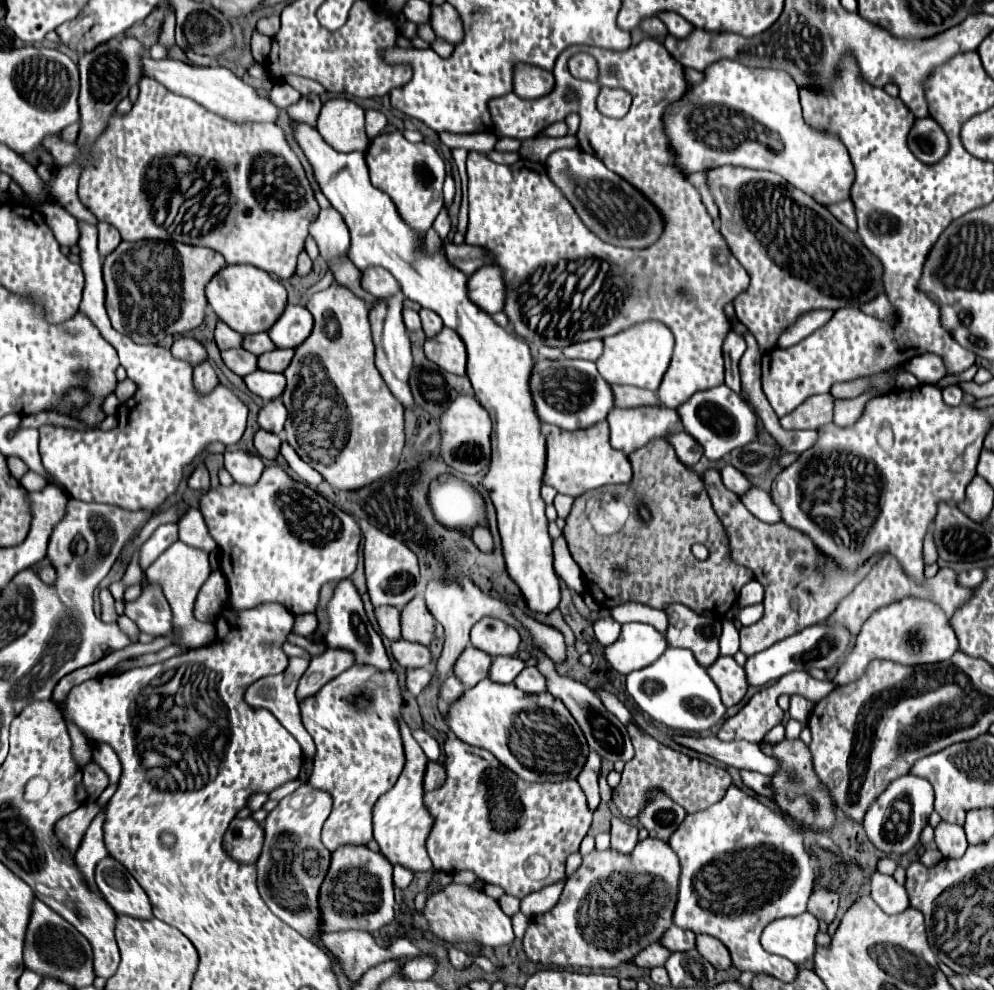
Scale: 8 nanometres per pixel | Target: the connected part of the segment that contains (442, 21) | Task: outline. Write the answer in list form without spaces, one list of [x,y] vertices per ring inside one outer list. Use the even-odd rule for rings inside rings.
[[[450,3],[432,5],[430,27],[434,29],[436,37],[440,37],[452,45],[456,45],[462,39],[462,21]]]

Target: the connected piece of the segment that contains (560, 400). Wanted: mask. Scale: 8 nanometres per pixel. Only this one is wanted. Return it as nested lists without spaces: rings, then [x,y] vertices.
[[[564,357],[556,361],[538,359],[534,361],[530,391],[532,401],[536,401],[536,413],[540,415],[540,421],[568,431],[586,429],[592,423],[604,421],[608,411],[614,407],[612,389],[600,377],[592,361],[572,361]]]

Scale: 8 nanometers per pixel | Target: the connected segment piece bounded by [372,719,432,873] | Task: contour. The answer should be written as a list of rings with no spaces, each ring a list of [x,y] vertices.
[[[398,719],[398,727],[400,727],[400,737],[404,739],[406,763],[404,763],[404,771],[400,773],[400,779],[396,781],[396,785],[376,801],[376,807],[372,811],[374,839],[380,845],[380,853],[392,865],[402,865],[402,867],[410,869],[412,873],[430,871],[432,861],[426,853],[426,837],[428,837],[430,827],[432,827],[432,817],[430,817],[430,813],[426,811],[426,807],[422,803],[422,795],[424,795],[422,779],[424,779],[428,759],[426,759],[424,751],[420,749],[420,745],[414,741],[408,725],[402,719]]]

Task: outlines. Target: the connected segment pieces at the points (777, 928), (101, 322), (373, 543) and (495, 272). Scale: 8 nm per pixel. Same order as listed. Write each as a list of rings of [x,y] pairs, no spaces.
[[[802,913],[772,921],[762,931],[760,943],[768,953],[780,955],[796,965],[802,965],[816,951],[816,933],[818,919],[810,913]]]
[[[80,223],[80,259],[86,277],[80,311],[98,327],[100,335],[118,351],[120,365],[138,385],[134,397],[118,409],[118,427],[112,431],[78,431],[66,427],[40,427],[40,457],[46,471],[60,481],[68,495],[84,503],[116,503],[128,511],[154,511],[172,495],[182,479],[182,469],[206,445],[218,441],[234,445],[246,429],[246,405],[224,385],[210,395],[198,395],[192,385],[192,367],[174,359],[160,345],[136,345],[128,335],[112,329],[102,305],[102,261],[96,249],[98,231]]]
[[[360,521],[360,529],[364,535],[364,575],[372,605],[392,605],[402,609],[416,595],[416,583],[420,579],[416,555],[402,541],[382,533],[368,521]]]
[[[484,265],[468,277],[468,295],[482,311],[494,315],[504,307],[504,281],[498,267]]]

